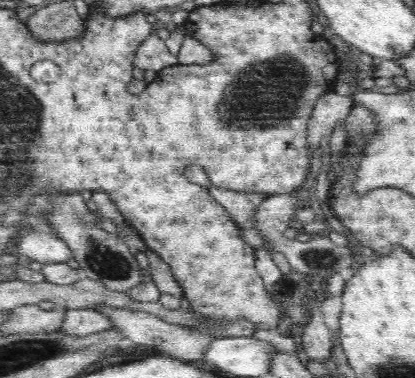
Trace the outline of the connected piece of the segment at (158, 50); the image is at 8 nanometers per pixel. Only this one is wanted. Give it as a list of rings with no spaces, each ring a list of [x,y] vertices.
[[[154,29],[137,48],[133,67],[144,69],[150,77],[163,68],[177,64],[176,57],[177,55],[170,53],[166,43],[157,36],[156,29]]]

